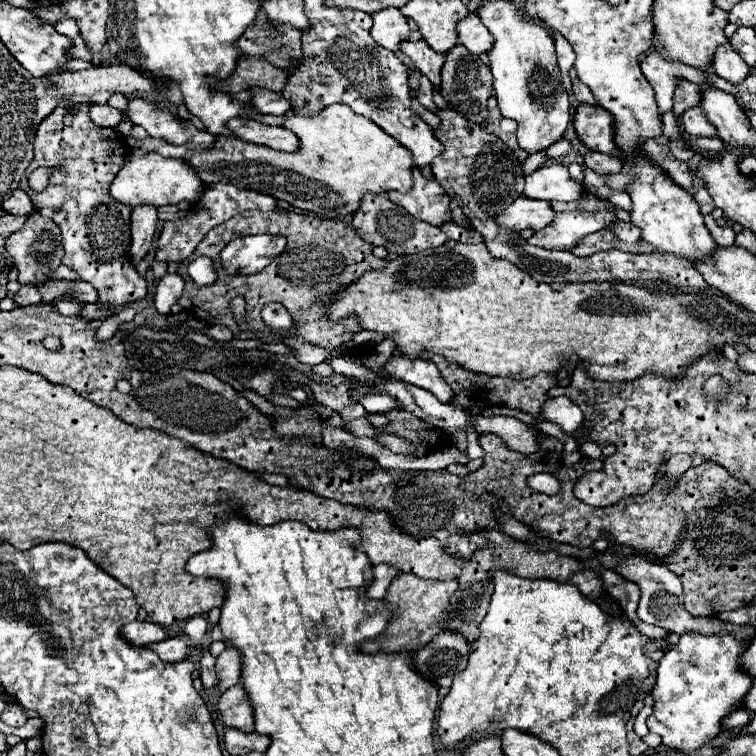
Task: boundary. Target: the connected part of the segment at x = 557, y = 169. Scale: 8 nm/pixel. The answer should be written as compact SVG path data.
M555 162L543 164L531 176L525 178L525 196L535 200L571 202L579 200L585 192L585 184L573 180L567 166Z

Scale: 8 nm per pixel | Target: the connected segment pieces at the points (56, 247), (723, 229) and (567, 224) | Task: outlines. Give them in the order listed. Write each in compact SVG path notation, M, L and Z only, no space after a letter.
M35 212L33 216L27 218L25 226L15 232L13 236L9 236L7 240L7 252L13 256L15 266L19 270L19 284L45 284L51 280L51 274L59 268L61 258L63 258L63 244L61 244L61 230L57 228L57 224L49 218L43 218L39 212Z
M705 216L705 224L707 224L713 240L717 242L717 246L735 244L735 232L733 232L731 226L717 226L717 222L713 220L713 216Z
M557 212L555 220L545 226L543 230L537 230L533 234L533 238L529 238L527 242L539 248L547 248L547 250L573 250L577 246L577 240L581 240L581 236L587 236L589 232L597 232L605 226L609 226L611 222L615 222L615 214L613 212Z

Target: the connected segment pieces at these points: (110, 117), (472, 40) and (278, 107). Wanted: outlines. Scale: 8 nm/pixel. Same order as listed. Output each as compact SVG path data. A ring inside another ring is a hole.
M95 104L95 106L91 106L91 110L89 110L89 118L97 124L97 126L115 126L115 124L119 124L121 122L121 112L117 110L117 108L113 108L113 106L109 106L109 104L105 104L105 106L99 106L99 104Z
M469 14L465 20L461 20L461 24L457 24L457 32L459 44L463 44L475 56L487 54L493 48L493 36L475 14Z
M253 88L253 106L261 114L287 114L291 110L291 102L281 92L271 92L265 88Z

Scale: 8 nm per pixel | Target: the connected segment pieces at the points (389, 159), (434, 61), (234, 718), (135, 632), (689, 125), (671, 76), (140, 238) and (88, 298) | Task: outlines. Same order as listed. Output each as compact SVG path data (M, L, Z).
M345 104L327 106L313 118L289 112L285 128L293 130L299 136L301 148L297 152L287 154L273 148L227 148L227 152L225 148L209 146L185 148L151 136L147 136L145 140L127 138L125 142L129 152L135 156L155 152L165 158L187 162L203 184L223 182L255 192L265 192L317 218L349 220L359 210L361 198L367 192L387 194L389 190L397 190L405 194L413 188L413 154L393 136L385 134L377 124L373 124L365 116L355 114Z
M419 40L419 42L403 42L401 44L401 52L407 54L415 68L427 76L435 86L441 84L441 66L445 62L445 54L437 54L429 48L429 44L425 40Z
M235 684L229 690L223 692L219 698L219 710L223 716L223 722L231 728L239 728L245 732L255 730L255 718L253 718L253 708L249 704L249 698L245 694L243 684Z
M133 620L121 628L121 636L135 646L149 646L153 642L161 642L167 638L167 632L161 626L155 626L153 622L141 622Z
M689 108L679 120L683 124L683 130L687 134L691 134L691 136L705 136L705 138L717 136L717 130L707 120L707 116L705 116L705 112L701 108Z
M649 52L647 58L641 62L641 72L645 74L647 82L655 90L655 98L659 104L659 112L667 112L673 108L673 92L679 84L679 80L689 80L689 82L705 82L711 84L713 88L719 88L723 92L729 92L737 98L737 88L729 84L727 80L719 78L713 72L703 72L697 68L689 68L683 64L671 64L657 56L657 52Z
M137 206L131 212L131 246L129 246L129 256L131 256L135 266L143 260L143 256L151 248L157 220L159 220L157 218L157 208L153 208L153 206Z
M75 282L77 290L73 292L73 298L77 298L79 302L99 302L99 296L97 296L97 290L89 284L89 282Z

